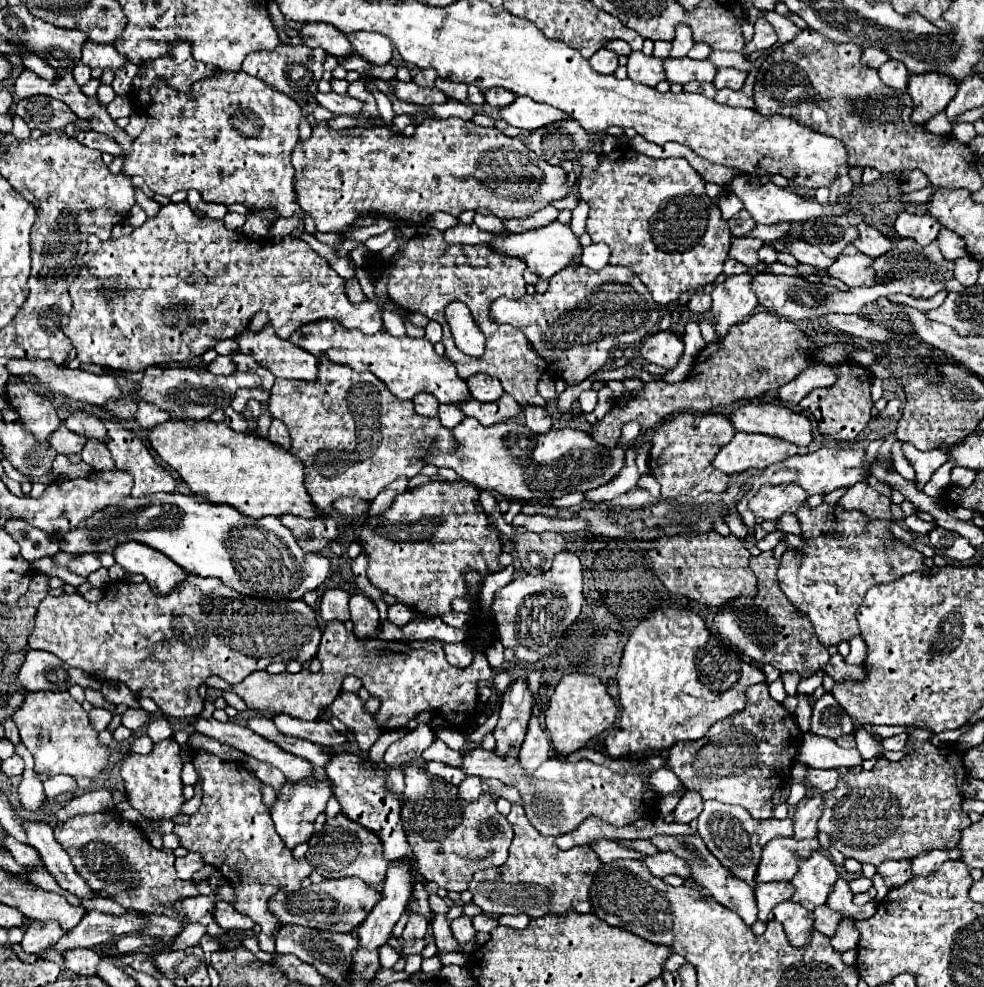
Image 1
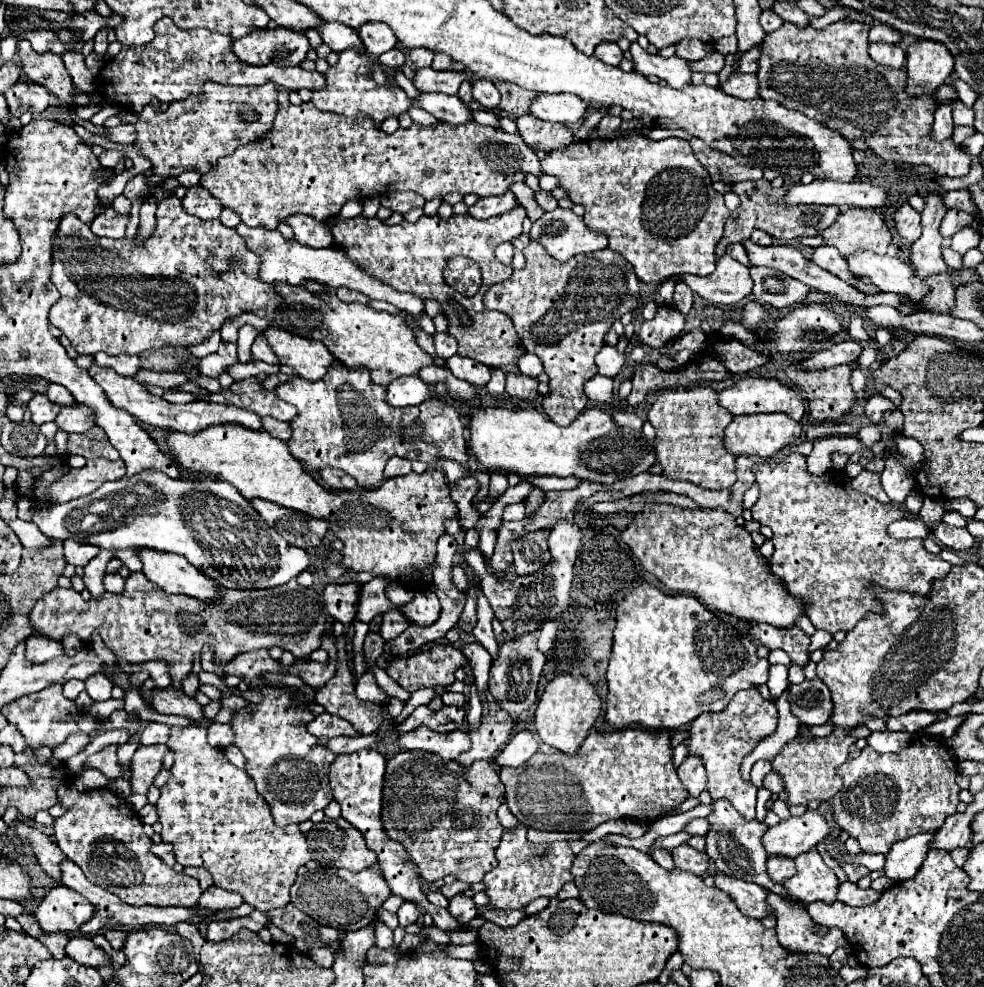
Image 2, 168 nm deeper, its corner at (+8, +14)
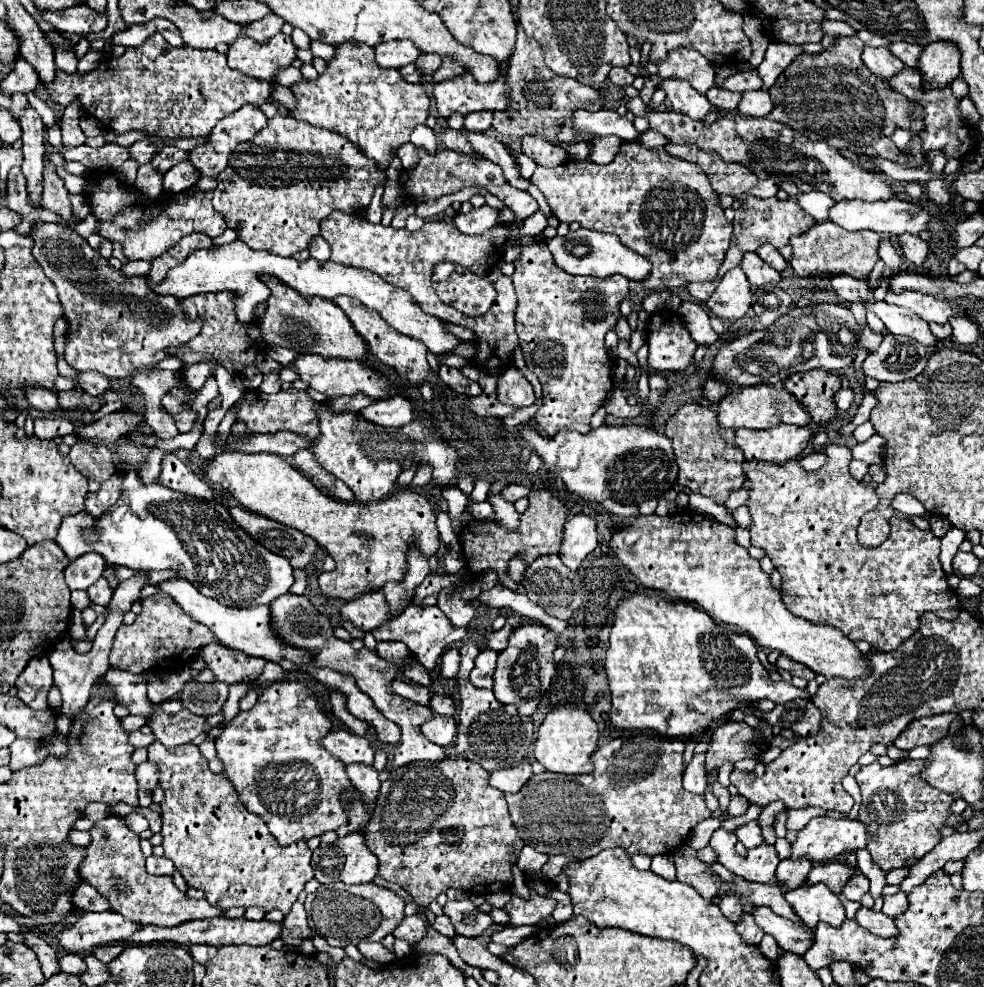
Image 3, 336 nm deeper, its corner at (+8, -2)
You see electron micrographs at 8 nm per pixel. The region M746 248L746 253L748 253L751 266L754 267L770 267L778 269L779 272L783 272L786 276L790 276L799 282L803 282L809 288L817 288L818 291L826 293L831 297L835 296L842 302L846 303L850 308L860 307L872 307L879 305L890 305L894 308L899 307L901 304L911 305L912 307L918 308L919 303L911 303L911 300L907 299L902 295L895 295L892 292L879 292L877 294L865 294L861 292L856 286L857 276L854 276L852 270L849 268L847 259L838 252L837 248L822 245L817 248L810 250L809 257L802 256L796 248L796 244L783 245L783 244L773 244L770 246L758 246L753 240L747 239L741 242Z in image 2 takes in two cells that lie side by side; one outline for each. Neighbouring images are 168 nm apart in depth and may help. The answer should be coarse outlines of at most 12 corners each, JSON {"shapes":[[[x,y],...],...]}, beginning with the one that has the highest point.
{"shapes":[[[741,242],[751,266],[778,269],[850,308],[919,303],[865,294],[802,256],[796,244]],[[822,245],[809,257],[850,286],[857,276],[837,248]]]}

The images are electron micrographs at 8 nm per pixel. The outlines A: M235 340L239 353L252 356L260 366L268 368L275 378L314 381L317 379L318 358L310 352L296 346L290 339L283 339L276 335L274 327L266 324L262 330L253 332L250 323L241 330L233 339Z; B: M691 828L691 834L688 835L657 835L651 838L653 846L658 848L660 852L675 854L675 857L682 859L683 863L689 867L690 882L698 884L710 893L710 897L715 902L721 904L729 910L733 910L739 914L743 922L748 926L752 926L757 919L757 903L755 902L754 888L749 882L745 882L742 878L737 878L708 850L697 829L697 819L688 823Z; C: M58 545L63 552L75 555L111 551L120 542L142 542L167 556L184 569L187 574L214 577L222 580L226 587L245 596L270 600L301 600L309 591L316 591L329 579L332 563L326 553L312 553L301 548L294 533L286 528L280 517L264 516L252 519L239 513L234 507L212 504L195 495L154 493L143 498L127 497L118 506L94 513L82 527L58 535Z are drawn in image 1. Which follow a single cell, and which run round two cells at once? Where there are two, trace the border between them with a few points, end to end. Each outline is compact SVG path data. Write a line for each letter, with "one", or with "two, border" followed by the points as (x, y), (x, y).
A: one
B: one
C: one

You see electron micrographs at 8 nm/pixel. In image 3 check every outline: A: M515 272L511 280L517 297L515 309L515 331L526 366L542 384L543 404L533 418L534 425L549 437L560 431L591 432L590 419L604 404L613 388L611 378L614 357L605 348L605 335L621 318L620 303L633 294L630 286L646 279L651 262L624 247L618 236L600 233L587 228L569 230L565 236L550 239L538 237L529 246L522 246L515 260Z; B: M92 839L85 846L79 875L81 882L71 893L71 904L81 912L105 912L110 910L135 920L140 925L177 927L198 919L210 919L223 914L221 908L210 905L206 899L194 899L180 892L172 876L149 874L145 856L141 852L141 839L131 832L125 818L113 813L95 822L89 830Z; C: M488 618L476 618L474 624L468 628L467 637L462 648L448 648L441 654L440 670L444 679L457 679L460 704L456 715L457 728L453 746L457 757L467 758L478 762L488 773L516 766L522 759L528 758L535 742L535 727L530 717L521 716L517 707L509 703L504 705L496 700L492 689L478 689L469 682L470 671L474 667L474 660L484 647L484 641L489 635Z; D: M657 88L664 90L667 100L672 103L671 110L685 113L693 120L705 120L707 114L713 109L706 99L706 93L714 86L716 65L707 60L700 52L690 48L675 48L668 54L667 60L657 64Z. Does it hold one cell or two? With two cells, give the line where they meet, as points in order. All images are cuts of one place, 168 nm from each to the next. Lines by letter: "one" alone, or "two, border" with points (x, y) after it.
A: two, border (544, 240), (553, 262), (563, 271), (600, 278), (621, 274), (632, 283)
B: two, border (81, 881), (88, 882), (99, 892), (107, 901), (110, 909)
C: two, border (459, 649), (460, 660), (457, 678)
D: two, border (658, 79), (668, 76), (683, 78), (704, 95)

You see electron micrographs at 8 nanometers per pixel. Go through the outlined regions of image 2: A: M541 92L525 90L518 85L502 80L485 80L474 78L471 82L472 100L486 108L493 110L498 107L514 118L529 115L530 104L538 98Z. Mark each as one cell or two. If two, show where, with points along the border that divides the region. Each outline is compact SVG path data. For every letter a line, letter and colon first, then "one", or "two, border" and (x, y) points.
A: two, border (493, 81), (500, 97), (497, 103), (498, 106)

